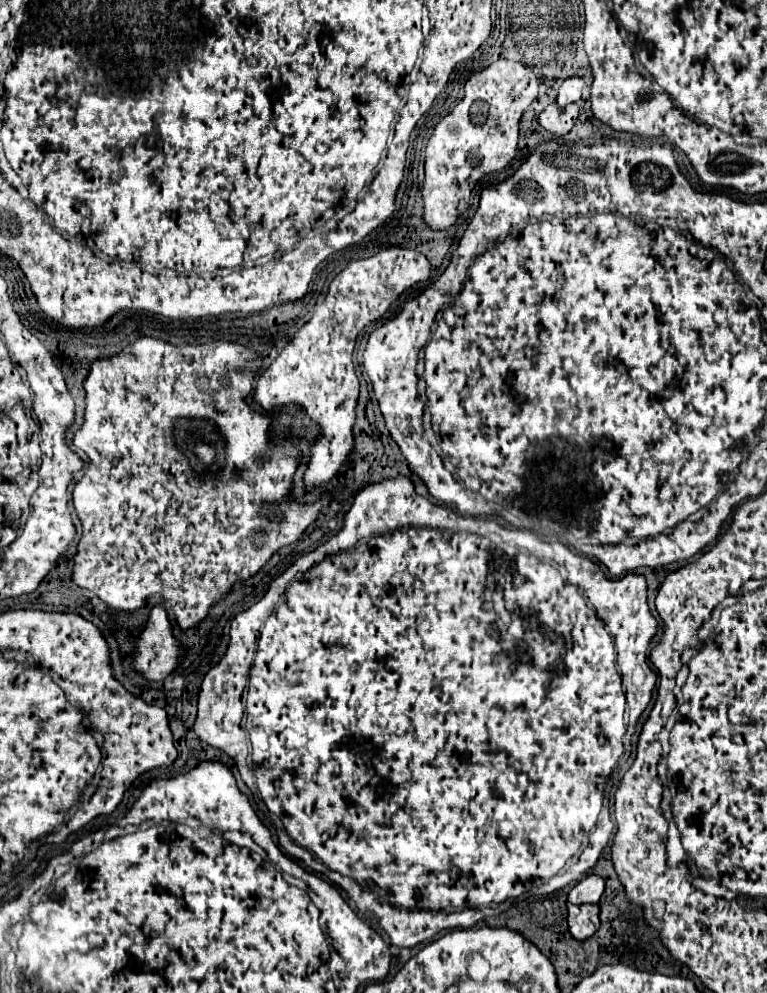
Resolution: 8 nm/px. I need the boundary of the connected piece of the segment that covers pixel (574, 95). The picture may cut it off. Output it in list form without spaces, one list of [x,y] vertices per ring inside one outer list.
[[[571,76],[567,78],[561,88],[559,88],[559,96],[557,96],[557,104],[559,106],[567,106],[571,102],[579,102],[581,100],[581,90],[583,90],[583,78],[579,76]]]

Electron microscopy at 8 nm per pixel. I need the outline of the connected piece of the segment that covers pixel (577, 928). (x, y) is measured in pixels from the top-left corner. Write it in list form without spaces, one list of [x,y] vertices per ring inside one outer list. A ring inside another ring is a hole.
[[[567,902],[567,924],[569,932],[575,940],[587,940],[591,938],[599,928],[599,906],[597,904],[585,904],[585,906],[573,906]]]

